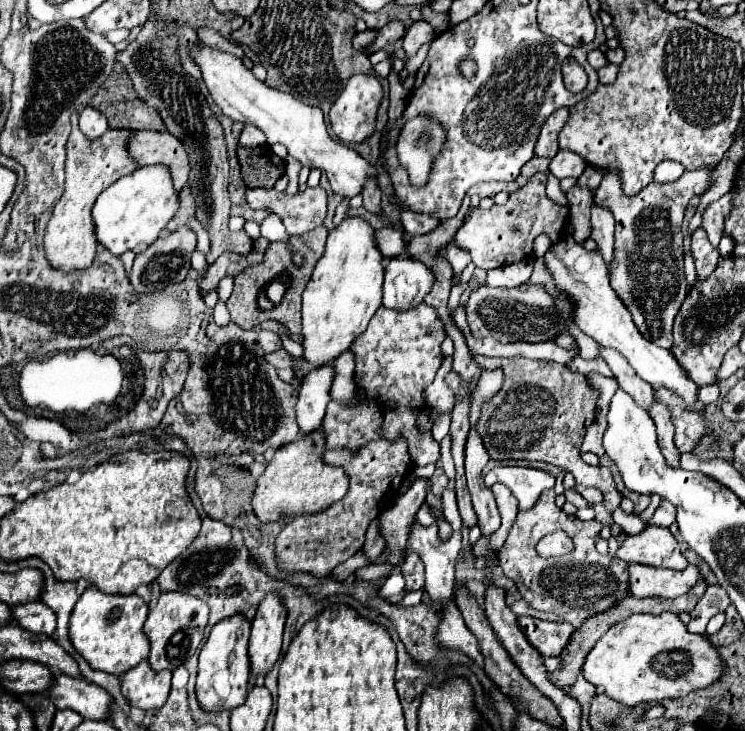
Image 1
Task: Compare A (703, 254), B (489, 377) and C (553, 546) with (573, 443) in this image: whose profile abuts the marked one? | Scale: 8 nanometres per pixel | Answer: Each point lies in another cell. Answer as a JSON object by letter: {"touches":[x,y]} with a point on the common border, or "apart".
{"A":"apart","B":{"touches":[493,394]},"C":"apart"}

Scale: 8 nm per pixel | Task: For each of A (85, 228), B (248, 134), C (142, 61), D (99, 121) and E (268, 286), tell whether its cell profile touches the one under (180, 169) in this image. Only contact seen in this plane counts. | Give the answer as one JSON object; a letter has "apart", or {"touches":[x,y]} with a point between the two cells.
{"A":{"touches":[128,151]},"B":"apart","C":{"touches":[185,153]},"D":"apart","E":"apart"}

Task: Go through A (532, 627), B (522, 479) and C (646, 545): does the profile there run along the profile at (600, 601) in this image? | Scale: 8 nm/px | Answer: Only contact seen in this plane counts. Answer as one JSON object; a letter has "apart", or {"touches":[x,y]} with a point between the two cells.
{"A":{"touches":[569,623]},"B":{"touches":[536,499]},"C":{"touches":[621,559]}}

